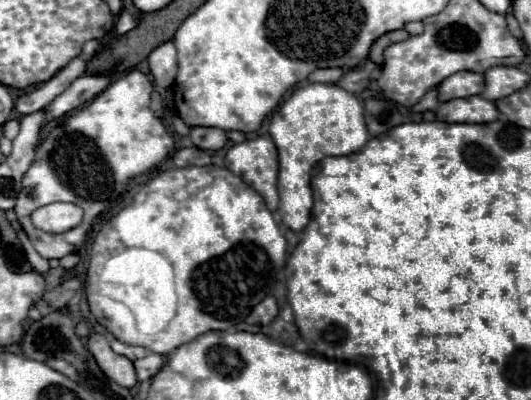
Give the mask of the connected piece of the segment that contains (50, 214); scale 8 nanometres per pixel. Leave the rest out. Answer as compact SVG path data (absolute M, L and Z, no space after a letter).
M53 202L35 210L31 218L34 226L37 226L39 230L59 234L59 232L67 232L75 228L83 218L83 210L75 204Z

